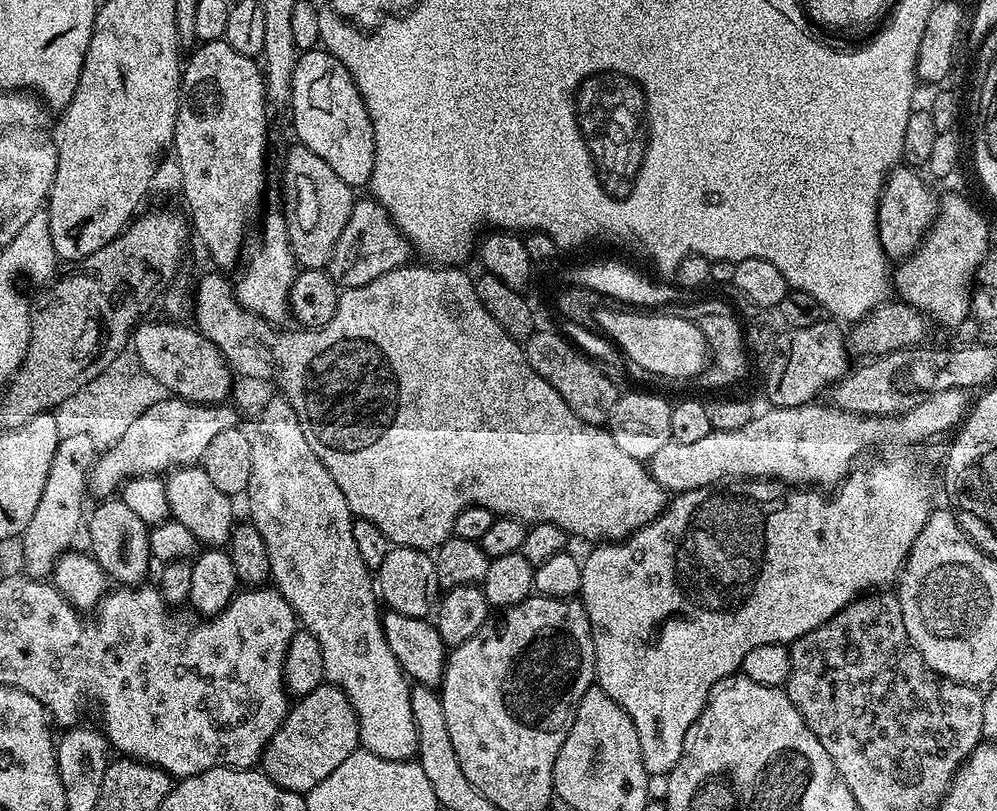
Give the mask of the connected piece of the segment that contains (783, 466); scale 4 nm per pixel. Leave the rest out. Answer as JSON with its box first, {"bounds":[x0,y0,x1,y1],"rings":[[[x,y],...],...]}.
{"bounds":[646,388,970,494],"rings":[[[962,388],[938,390],[938,394],[930,394],[922,402],[918,402],[918,406],[900,413],[899,416],[859,416],[853,412],[843,412],[841,408],[827,405],[824,407],[820,402],[789,408],[769,407],[768,412],[762,413],[761,416],[760,413],[753,415],[752,419],[746,422],[746,426],[741,428],[725,432],[714,430],[698,442],[678,442],[672,439],[647,461],[646,467],[648,473],[668,494],[716,486],[729,478],[763,478],[785,486],[815,486],[820,490],[832,490],[848,477],[859,461],[856,459],[875,444],[918,444],[946,431],[947,428],[955,429],[963,421],[970,406],[968,396],[969,393]]]}

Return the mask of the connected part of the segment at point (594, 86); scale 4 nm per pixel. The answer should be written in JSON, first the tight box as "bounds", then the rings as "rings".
{"bounds":[576,72,648,196],"rings":[[[595,72],[580,83],[576,97],[576,125],[604,188],[611,196],[628,196],[648,148],[644,91],[629,76]]]}

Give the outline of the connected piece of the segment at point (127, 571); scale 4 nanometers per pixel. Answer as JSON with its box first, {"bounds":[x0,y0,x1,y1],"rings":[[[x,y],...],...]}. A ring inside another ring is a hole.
{"bounds":[86,498,154,585],"rings":[[[104,498],[97,504],[100,505],[93,512],[91,509],[86,520],[86,536],[88,532],[89,544],[87,547],[90,549],[90,555],[96,559],[98,566],[102,566],[104,573],[117,585],[143,585],[148,567],[153,567],[154,564],[148,537],[149,525],[144,524],[142,518],[138,518],[138,514],[134,514],[134,510],[130,510],[130,506],[126,506],[124,500]]]}

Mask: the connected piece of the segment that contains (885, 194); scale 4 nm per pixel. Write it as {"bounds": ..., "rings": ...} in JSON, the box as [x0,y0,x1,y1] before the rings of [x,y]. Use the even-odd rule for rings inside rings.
{"bounds":[876,166,938,262],"rings":[[[897,166],[893,168],[888,181],[884,183],[880,205],[876,207],[876,225],[882,250],[889,261],[899,262],[912,256],[936,220],[938,196],[928,189],[929,181],[920,175],[921,173],[911,166]]]}

